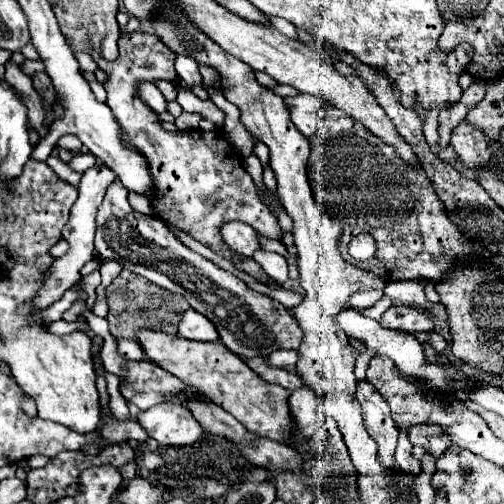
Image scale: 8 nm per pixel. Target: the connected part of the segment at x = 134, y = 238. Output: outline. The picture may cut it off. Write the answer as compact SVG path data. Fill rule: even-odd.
M119 180L107 188L105 200L97 210L95 252L101 260L117 260L125 270L141 274L149 282L185 296L193 310L215 324L221 342L235 354L259 356L279 348L297 350L305 338L305 332L301 332L301 326L281 302L251 290L235 274L225 272L211 260L191 252L175 238L163 220L133 210L127 200L127 190Z

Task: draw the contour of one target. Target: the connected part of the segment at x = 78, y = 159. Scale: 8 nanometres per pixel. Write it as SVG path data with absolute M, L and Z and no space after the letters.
M91 153L87 154L79 154L75 156L70 162L67 164L75 171L83 172L85 167L90 166L90 159L95 159L95 157Z

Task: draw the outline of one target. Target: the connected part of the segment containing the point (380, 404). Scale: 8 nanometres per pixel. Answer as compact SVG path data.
M367 380L357 382L355 396L357 396L357 402L363 408L365 428L373 436L373 440L379 444L381 464L387 466L387 468L393 468L393 464L395 464L393 452L395 452L395 446L397 446L399 430L393 424L389 406L385 404L383 396L379 392L375 392L375 388Z

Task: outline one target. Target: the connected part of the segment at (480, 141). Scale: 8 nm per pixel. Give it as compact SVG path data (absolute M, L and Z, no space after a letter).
M467 118L461 120L461 124L453 128L451 144L453 144L455 152L459 154L459 160L467 168L475 168L489 160L491 152L489 152L489 144L487 144L485 136Z

